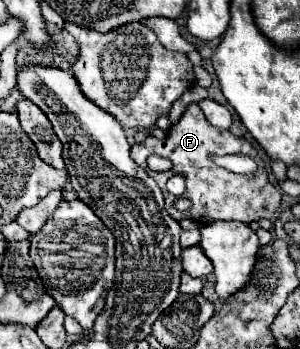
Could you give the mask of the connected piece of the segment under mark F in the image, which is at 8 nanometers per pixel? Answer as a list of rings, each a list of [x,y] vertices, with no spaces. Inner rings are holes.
[[[190,104],[186,108],[186,112],[182,114],[182,118],[178,120],[178,124],[174,124],[168,130],[168,136],[164,140],[158,140],[154,136],[148,136],[144,142],[132,146],[132,158],[138,166],[150,170],[146,166],[146,158],[152,154],[160,154],[172,160],[174,168],[170,172],[150,172],[152,178],[158,182],[158,186],[164,192],[164,202],[166,202],[166,212],[174,218],[190,218],[196,220],[198,224],[206,224],[206,222],[214,222],[214,220],[238,220],[238,222],[258,222],[260,218],[268,218],[272,220],[278,214],[280,208],[280,200],[282,200],[282,192],[280,188],[276,188],[274,184],[270,184],[266,168],[262,158],[258,156],[258,152],[250,146],[248,140],[234,136],[228,130],[228,136],[222,136],[222,130],[214,128],[212,124],[208,124],[208,120],[204,118],[202,110],[198,104]],[[224,154],[248,154],[258,162],[258,170],[254,172],[252,180],[248,176],[242,174],[234,174],[228,172],[224,168],[218,168],[210,156],[224,156]],[[170,176],[184,176],[186,178],[186,192],[182,194],[184,198],[188,198],[192,202],[192,208],[188,212],[180,212],[172,208],[172,194],[168,194],[166,190],[166,182]]]

